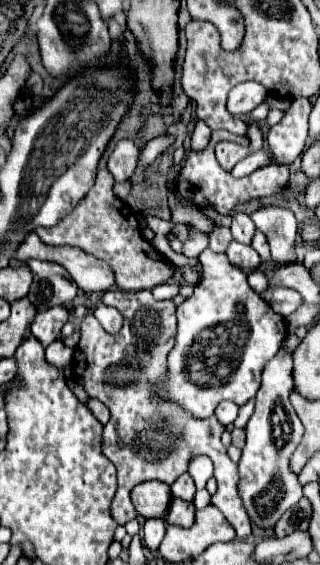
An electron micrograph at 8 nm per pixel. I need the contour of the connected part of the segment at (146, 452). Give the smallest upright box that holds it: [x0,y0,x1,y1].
[73,290,251,540]

